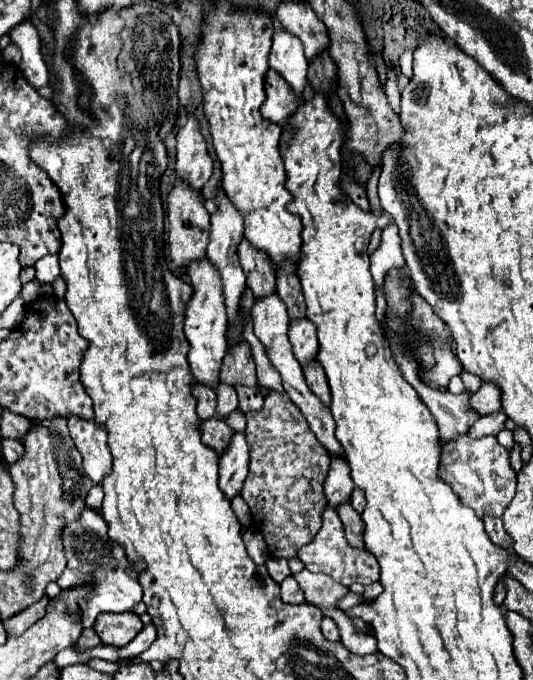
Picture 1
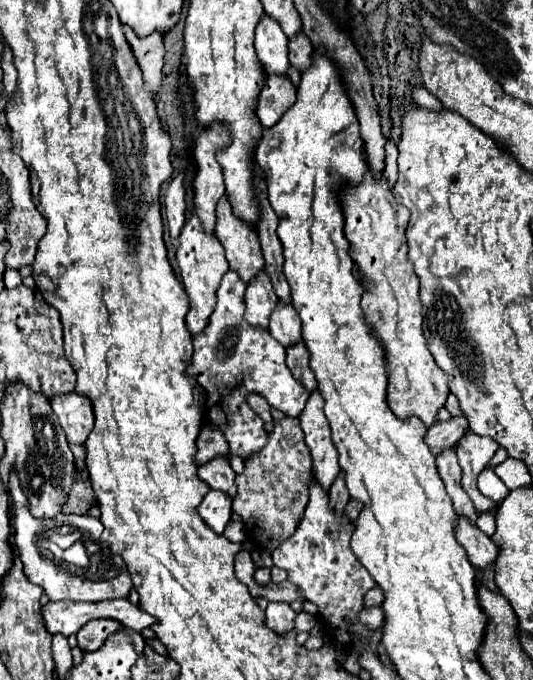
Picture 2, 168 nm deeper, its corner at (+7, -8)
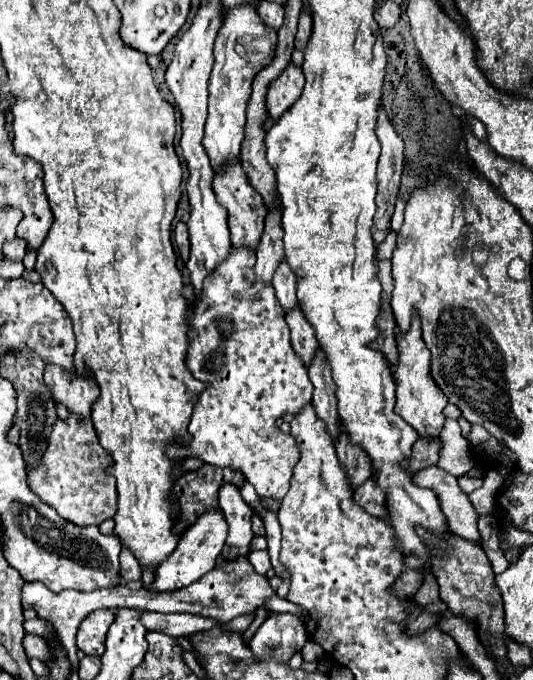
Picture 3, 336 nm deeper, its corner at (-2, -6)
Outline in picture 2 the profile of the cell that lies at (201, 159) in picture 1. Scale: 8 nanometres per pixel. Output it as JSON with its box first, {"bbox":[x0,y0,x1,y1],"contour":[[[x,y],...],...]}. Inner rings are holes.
{"bbox":[165,174,185,238],"contour":[[[183,174],[173,178],[169,182],[169,190],[165,196],[167,206],[167,226],[171,238],[179,238],[179,232],[185,224],[185,186],[183,186]]]}

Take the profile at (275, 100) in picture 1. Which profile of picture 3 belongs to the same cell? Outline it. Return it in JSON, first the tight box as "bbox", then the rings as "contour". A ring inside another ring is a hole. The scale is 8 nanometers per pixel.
{"bbox":[266,64,304,122],"contour":[[[290,64],[280,78],[268,88],[268,98],[266,98],[266,106],[270,116],[274,118],[274,122],[300,98],[304,88],[304,74],[302,68]]]}

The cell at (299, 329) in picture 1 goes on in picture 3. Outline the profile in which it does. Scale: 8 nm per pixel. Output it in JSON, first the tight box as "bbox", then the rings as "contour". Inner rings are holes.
{"bbox":[272,262,298,312],"contour":[[[286,262],[280,264],[280,268],[276,270],[274,278],[272,278],[272,286],[276,290],[276,298],[282,304],[284,312],[290,312],[294,308],[298,308],[298,298],[296,298],[296,278],[294,272],[290,270],[290,266]]]}

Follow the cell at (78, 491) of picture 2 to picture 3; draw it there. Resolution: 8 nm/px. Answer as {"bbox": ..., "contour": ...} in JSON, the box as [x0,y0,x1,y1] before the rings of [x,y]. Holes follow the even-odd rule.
{"bbox":[28,414,116,526],"contour":[[[70,414],[68,420],[56,422],[42,464],[34,470],[28,470],[28,484],[32,492],[36,492],[36,496],[52,506],[62,518],[78,526],[102,524],[116,512],[114,478],[106,474],[110,464],[110,454],[100,446],[92,420],[80,420]]]}

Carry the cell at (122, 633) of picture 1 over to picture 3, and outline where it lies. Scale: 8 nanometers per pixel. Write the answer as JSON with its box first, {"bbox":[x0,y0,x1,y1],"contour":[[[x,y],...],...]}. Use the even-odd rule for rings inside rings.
{"bbox":[76,610,114,656],"contour":[[[100,610],[100,612],[92,612],[92,616],[88,616],[88,620],[84,620],[84,624],[80,624],[78,628],[78,636],[76,636],[76,646],[90,656],[102,656],[104,654],[104,640],[106,640],[106,632],[110,628],[110,624],[114,622],[114,614],[110,610]]]}

